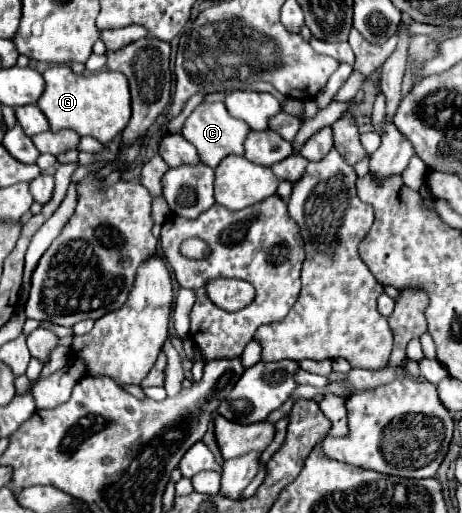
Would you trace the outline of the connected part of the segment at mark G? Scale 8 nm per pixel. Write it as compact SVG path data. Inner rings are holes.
M53 66L43 72L45 90L37 102L49 120L49 128L55 130L75 130L79 136L91 136L101 144L111 142L123 132L131 118L129 104L129 86L127 78L121 72L97 72L77 76L69 66Z

